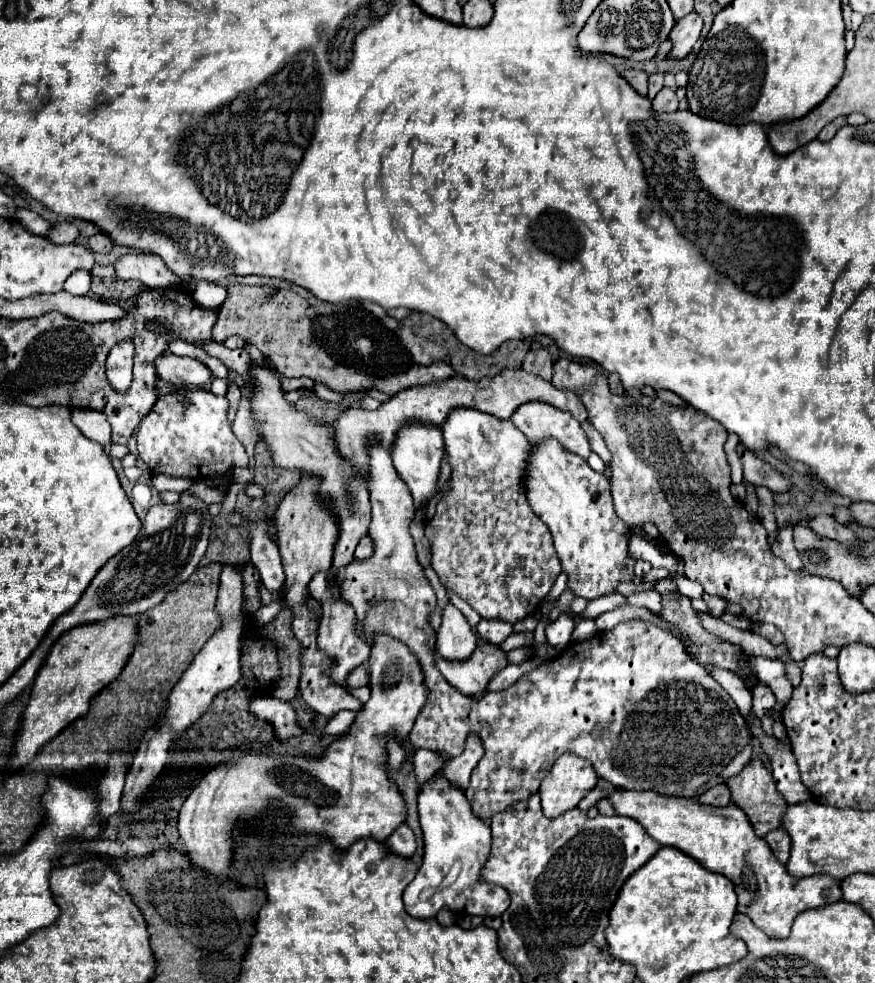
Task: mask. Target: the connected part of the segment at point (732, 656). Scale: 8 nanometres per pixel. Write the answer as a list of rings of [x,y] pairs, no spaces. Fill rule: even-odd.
[[[672,576],[662,578],[662,580],[656,580],[656,582],[654,582],[654,588],[656,588],[656,592],[662,596],[662,610],[660,610],[656,616],[658,616],[662,622],[672,624],[674,634],[682,640],[682,644],[684,644],[686,652],[690,654],[690,658],[692,658],[694,662],[702,664],[704,668],[708,668],[708,666],[716,666],[716,668],[730,670],[730,672],[734,672],[734,674],[738,674],[738,676],[746,676],[746,678],[750,680],[750,682],[744,682],[748,690],[752,690],[752,688],[758,684],[756,672],[752,670],[750,660],[748,660],[748,658],[750,658],[750,654],[746,654],[740,646],[730,644],[730,642],[724,642],[724,640],[720,640],[718,636],[710,634],[710,632],[702,626],[702,622],[700,622],[700,614],[698,614],[698,610],[694,610],[694,608],[692,608],[690,598],[678,592],[678,588],[676,588],[676,584],[674,584]],[[740,662],[744,662],[744,666],[746,666],[746,672],[744,672],[744,674],[740,674]]]

